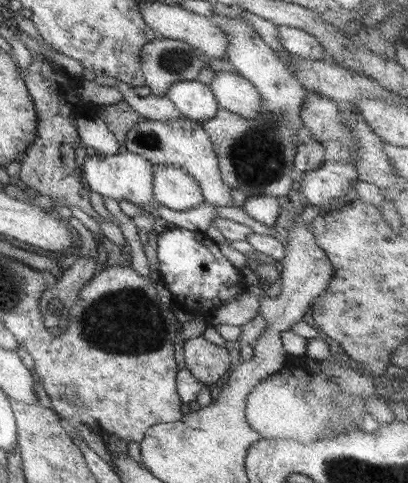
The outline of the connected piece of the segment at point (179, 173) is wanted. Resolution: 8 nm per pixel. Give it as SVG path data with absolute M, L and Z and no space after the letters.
M154 164L152 172L153 201L175 211L196 208L205 202L202 189L195 178L176 166Z

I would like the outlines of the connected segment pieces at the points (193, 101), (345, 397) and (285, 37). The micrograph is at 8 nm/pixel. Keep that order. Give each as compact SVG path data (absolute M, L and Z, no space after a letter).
M195 80L176 82L166 92L184 117L200 123L210 120L221 110L209 86Z
M289 356L286 364L274 374L261 380L248 395L245 418L261 439L292 439L301 444L315 442L333 432L346 432L345 416L358 428L361 415L366 412L362 397L346 392L329 381L325 374L313 371L318 360Z
M282 25L279 32L282 47L297 57L320 60L327 54L321 42L304 30Z

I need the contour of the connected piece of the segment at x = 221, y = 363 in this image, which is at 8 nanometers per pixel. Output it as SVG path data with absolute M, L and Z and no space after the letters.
M203 335L183 344L186 368L204 385L216 382L231 367L231 356L224 346L208 341Z

